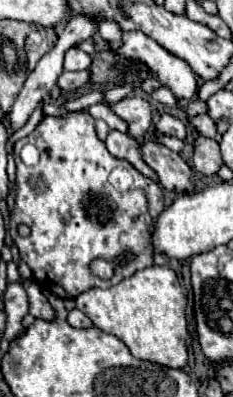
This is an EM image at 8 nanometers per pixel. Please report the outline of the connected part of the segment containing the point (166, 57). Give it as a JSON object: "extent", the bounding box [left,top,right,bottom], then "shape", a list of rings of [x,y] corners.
{"extent":[117,30,197,98],"shape":[[[141,30],[123,32],[117,54],[145,62],[157,74],[161,84],[173,90],[175,98],[191,98],[197,92],[197,80],[189,64],[141,34]]]}

